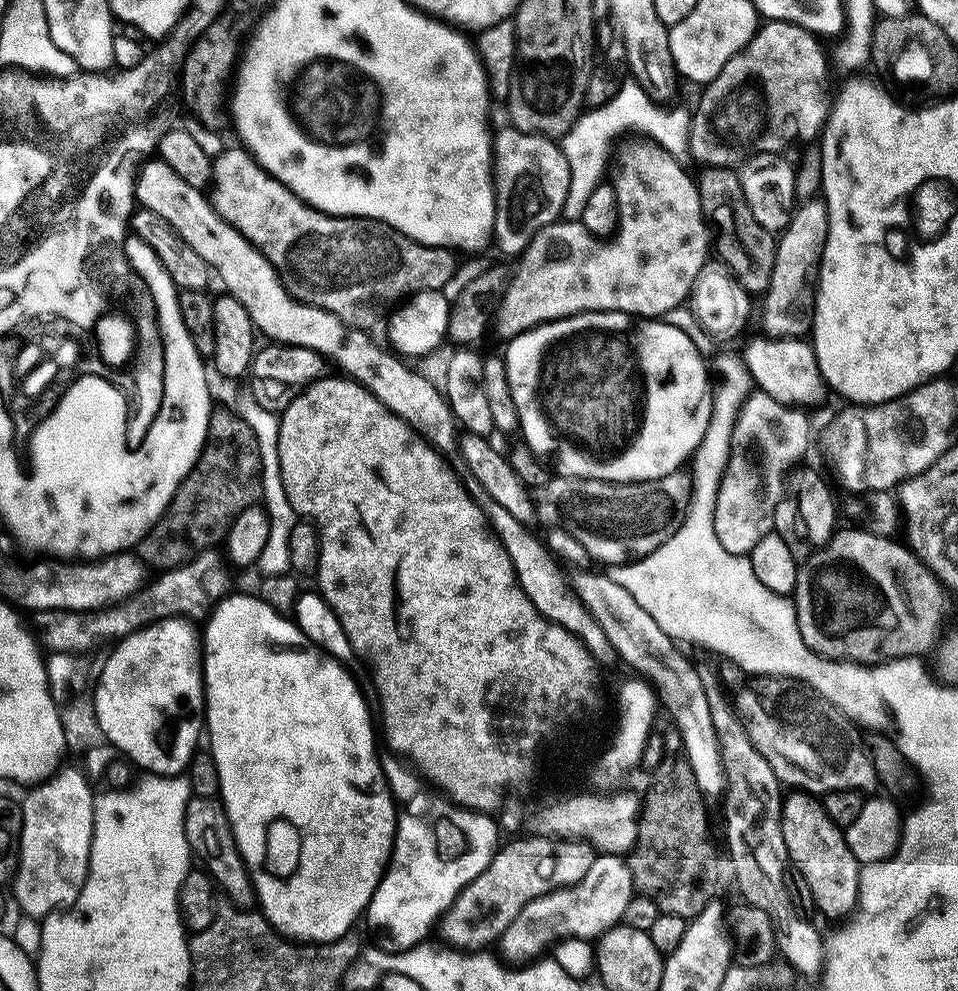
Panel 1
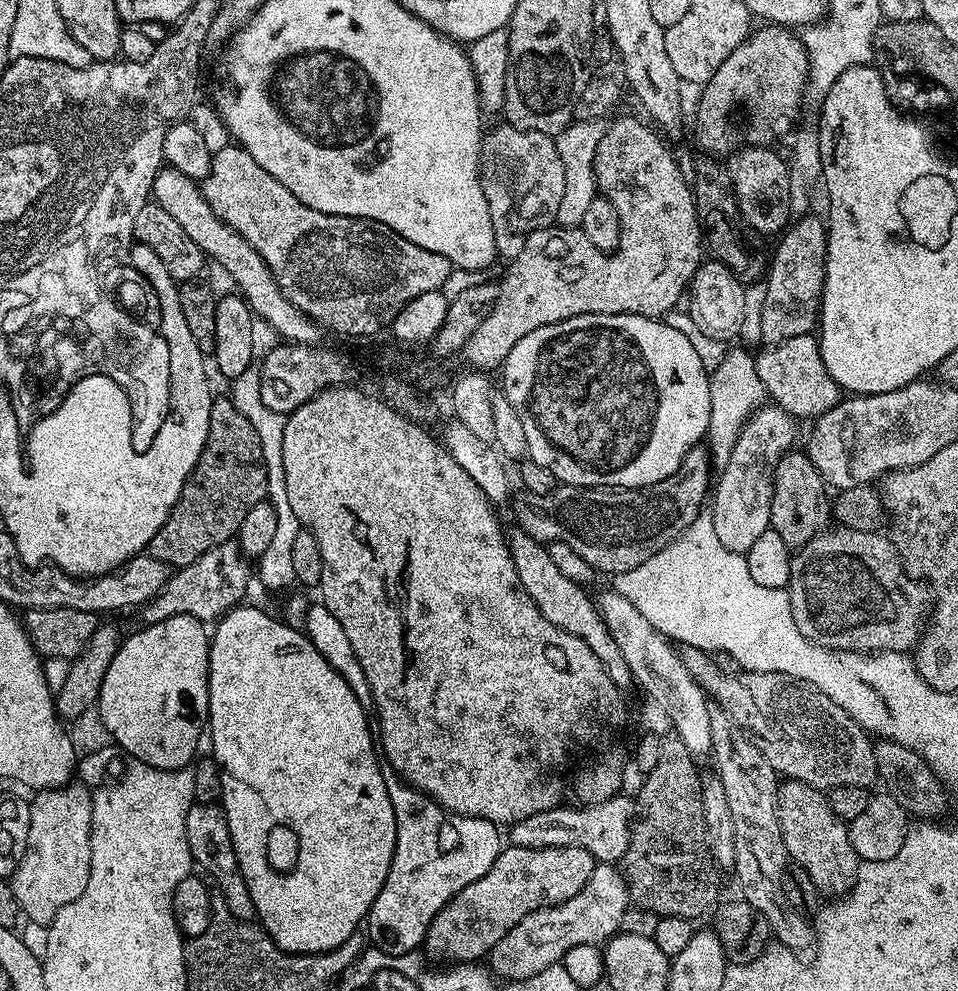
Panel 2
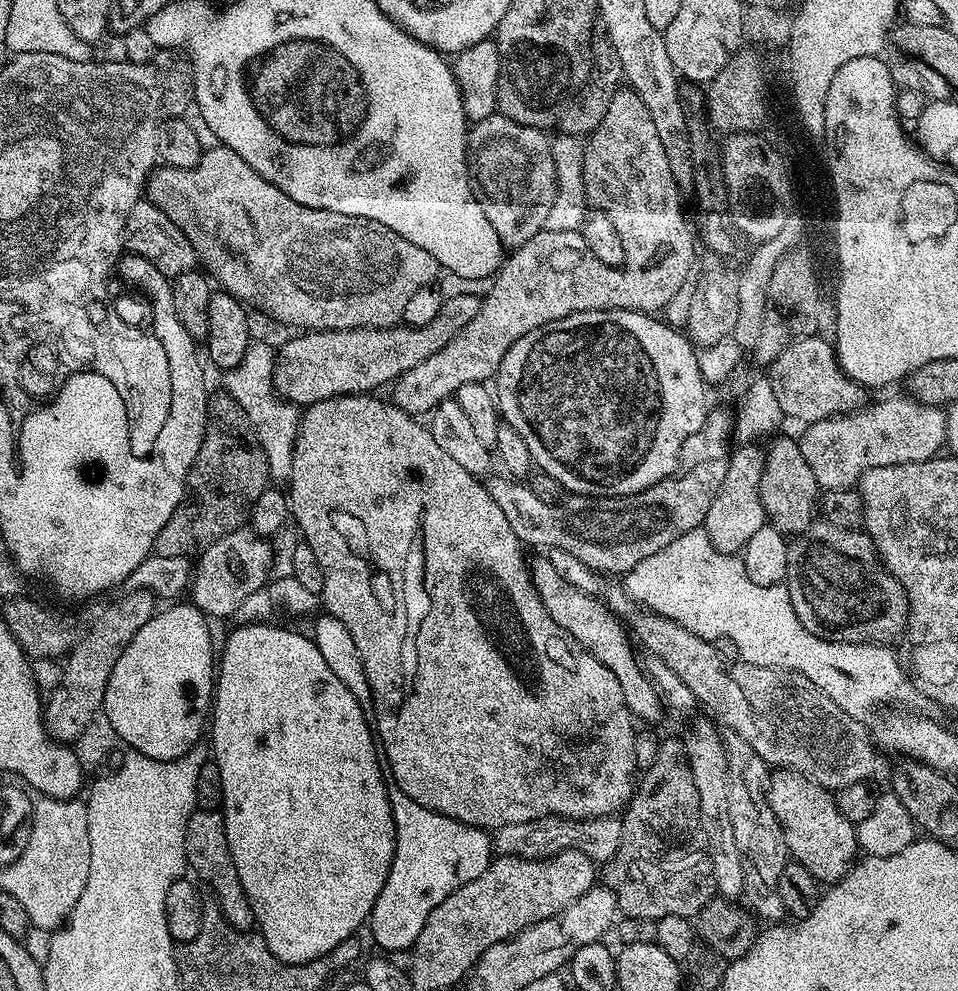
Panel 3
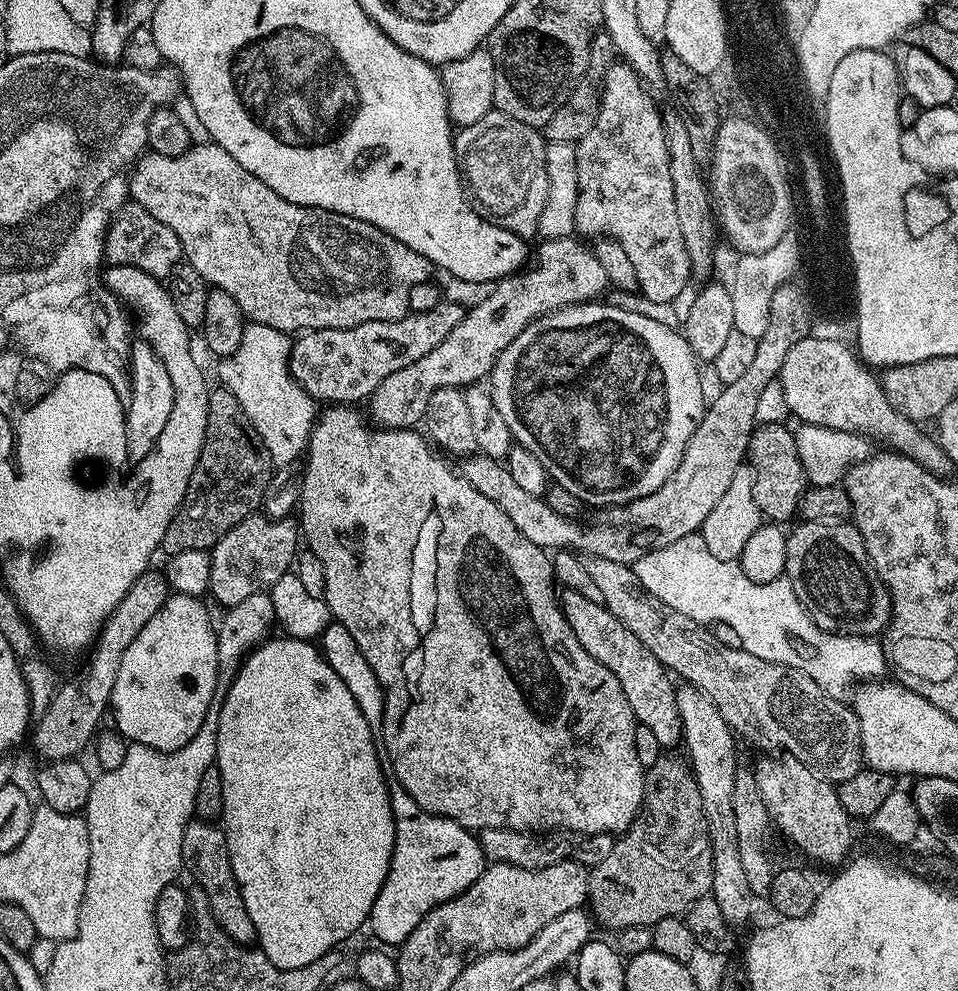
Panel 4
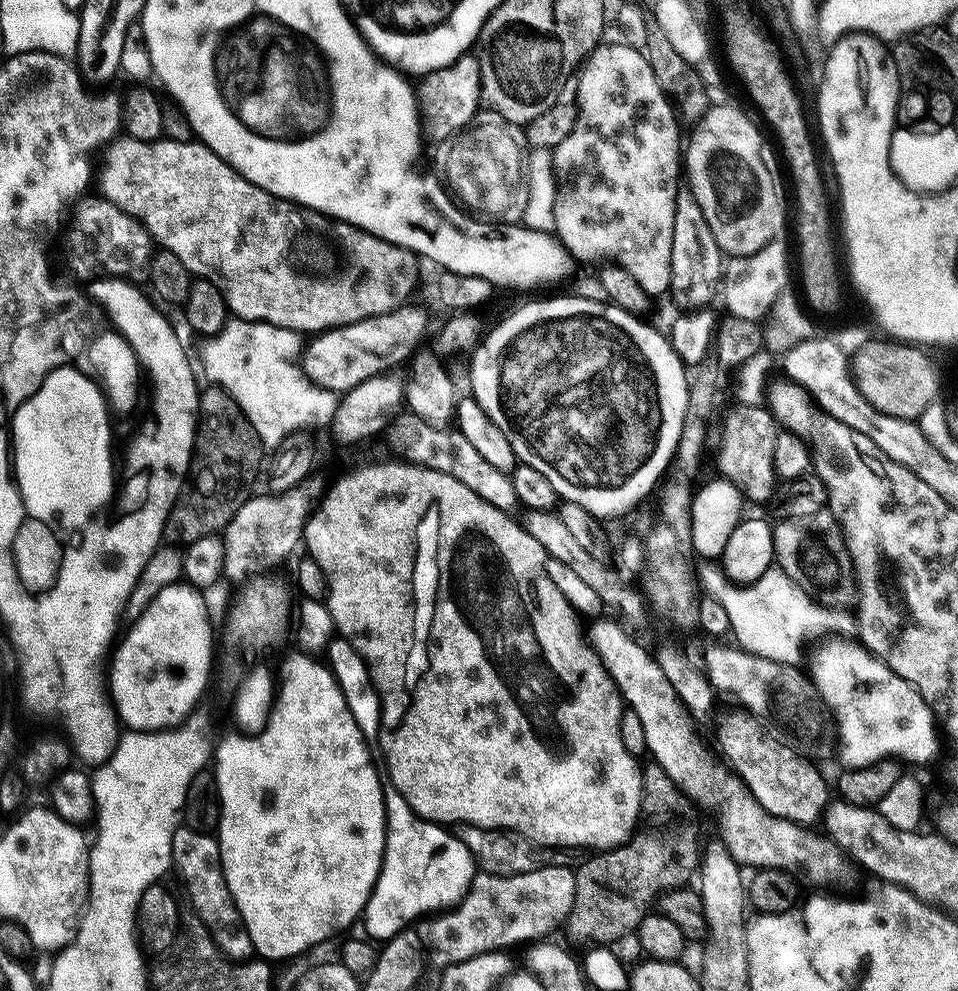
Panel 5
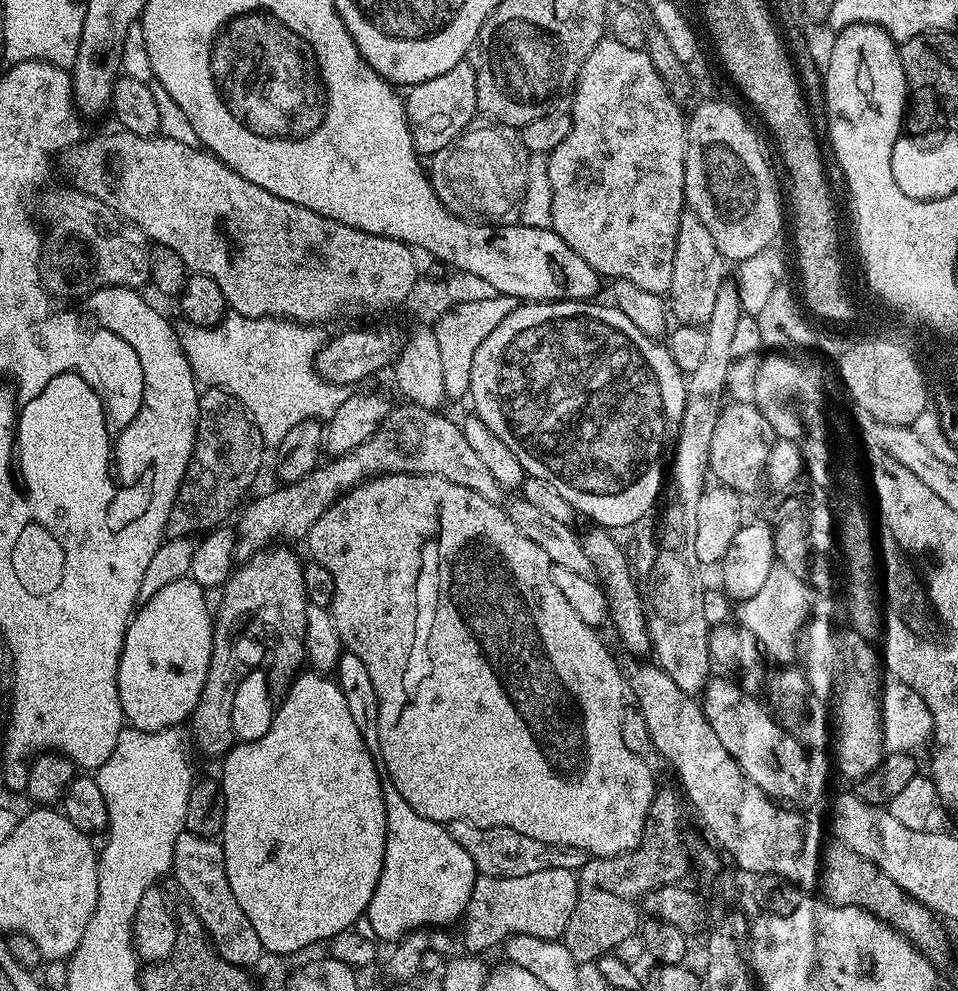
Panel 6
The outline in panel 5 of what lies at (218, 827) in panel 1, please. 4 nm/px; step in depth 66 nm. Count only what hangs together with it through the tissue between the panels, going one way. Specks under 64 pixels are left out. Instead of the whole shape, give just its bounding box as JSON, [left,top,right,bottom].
[172,826,253,962]

